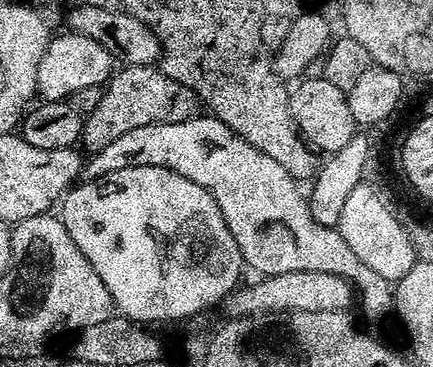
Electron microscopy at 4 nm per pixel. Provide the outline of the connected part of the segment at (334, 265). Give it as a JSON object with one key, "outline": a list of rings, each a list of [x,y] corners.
{"outline":[[[193,116],[181,122],[170,124],[142,124],[142,128],[130,128],[130,132],[122,132],[118,140],[110,140],[106,148],[95,151],[92,158],[83,163],[82,174],[85,179],[104,178],[110,172],[122,172],[122,168],[135,166],[153,166],[178,172],[178,176],[186,176],[186,180],[194,180],[218,204],[230,232],[240,249],[243,265],[257,270],[257,275],[281,274],[282,272],[330,272],[334,276],[342,276],[352,283],[358,302],[364,305],[364,314],[368,318],[384,318],[394,310],[394,286],[386,280],[386,276],[378,276],[374,268],[362,264],[358,256],[346,240],[342,240],[339,229],[323,226],[310,216],[308,199],[305,191],[300,191],[301,183],[282,168],[282,164],[270,160],[264,152],[258,152],[246,140],[242,140],[230,127],[215,116],[200,118]]]}

